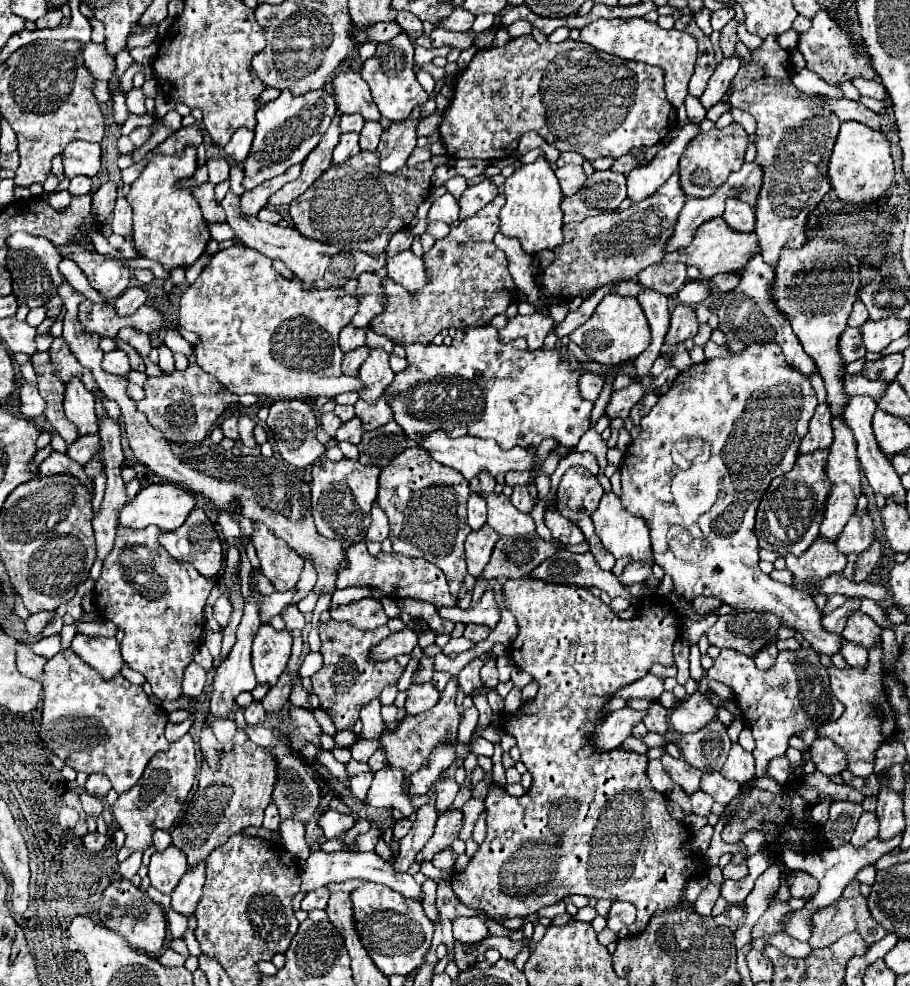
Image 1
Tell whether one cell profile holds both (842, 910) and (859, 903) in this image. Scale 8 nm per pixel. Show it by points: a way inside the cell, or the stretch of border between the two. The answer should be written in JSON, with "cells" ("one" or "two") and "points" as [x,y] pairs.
{"cells":"one","points":[[850,902]]}

